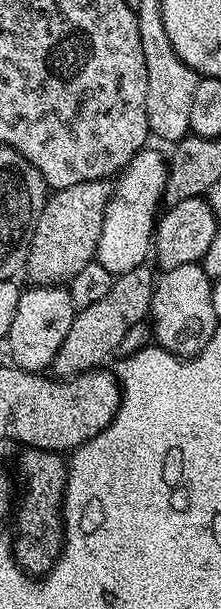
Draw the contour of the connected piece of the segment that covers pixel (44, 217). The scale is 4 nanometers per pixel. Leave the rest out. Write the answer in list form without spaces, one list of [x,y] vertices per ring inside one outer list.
[[[105,179],[80,182],[47,195],[44,210],[32,234],[24,269],[25,275],[30,275],[35,285],[58,286],[63,281],[68,282],[83,266],[88,266],[88,262],[97,257],[106,206],[113,194],[114,184]]]

